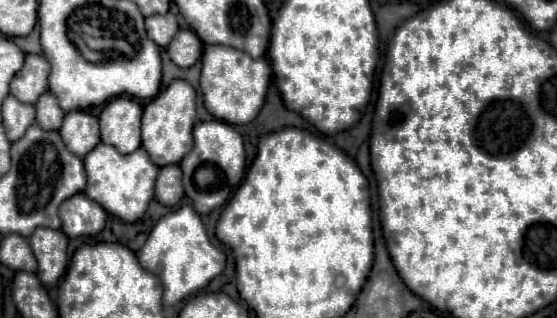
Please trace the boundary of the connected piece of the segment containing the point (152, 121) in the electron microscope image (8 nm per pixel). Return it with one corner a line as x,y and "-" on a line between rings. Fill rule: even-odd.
173,80
159,96
155,96
143,110
141,132
143,148
157,166
179,164
183,156
193,148
191,128
195,122
195,88
185,80

